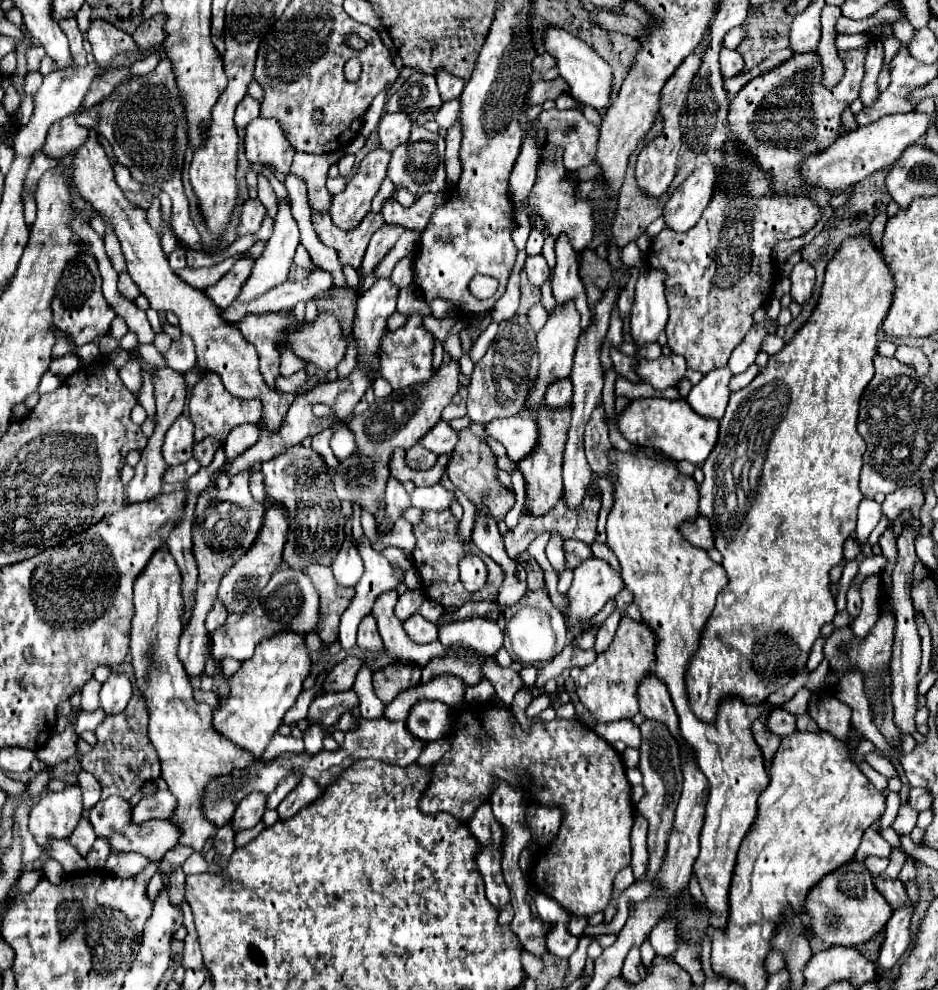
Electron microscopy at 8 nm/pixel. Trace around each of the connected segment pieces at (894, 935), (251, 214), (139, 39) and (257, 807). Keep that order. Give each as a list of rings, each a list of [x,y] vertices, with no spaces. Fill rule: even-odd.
[[[898,909],[892,913],[890,921],[886,923],[886,941],[882,945],[878,965],[880,969],[890,969],[902,957],[902,953],[910,945],[910,919],[912,909]]]
[[[248,199],[242,209],[242,221],[238,225],[238,235],[256,233],[262,225],[262,219],[266,217],[266,209],[258,199]]]
[[[154,15],[150,19],[146,19],[134,33],[134,41],[138,47],[142,49],[152,49],[156,45],[160,45],[164,41],[164,33],[162,33],[162,27],[164,27],[164,15]]]
[[[250,793],[248,797],[244,797],[244,801],[240,801],[240,805],[236,807],[236,813],[232,817],[236,831],[256,827],[262,821],[264,811],[266,811],[266,795],[264,793]]]

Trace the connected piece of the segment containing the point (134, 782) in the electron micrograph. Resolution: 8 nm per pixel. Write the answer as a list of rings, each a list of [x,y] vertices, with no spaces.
[[[140,691],[132,695],[128,707],[122,713],[106,717],[106,721],[96,729],[96,737],[98,743],[94,745],[94,749],[82,755],[82,769],[92,773],[100,781],[102,799],[108,799],[110,795],[128,799],[142,783],[160,775],[156,749],[152,749],[152,743],[148,741],[148,707]]]

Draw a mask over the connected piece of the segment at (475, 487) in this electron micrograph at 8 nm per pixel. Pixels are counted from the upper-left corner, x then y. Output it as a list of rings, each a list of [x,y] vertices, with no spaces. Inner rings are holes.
[[[470,429],[460,431],[460,441],[452,451],[452,461],[448,465],[448,479],[472,501],[476,513],[486,513],[494,521],[502,521],[504,515],[514,507],[514,493],[508,491],[498,479],[496,455],[486,441],[478,439]]]

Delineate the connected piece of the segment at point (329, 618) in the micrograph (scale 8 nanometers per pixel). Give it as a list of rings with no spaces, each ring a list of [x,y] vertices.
[[[310,565],[306,575],[312,579],[320,595],[320,625],[316,625],[316,633],[324,643],[334,643],[338,639],[340,617],[354,597],[354,587],[340,587],[332,569],[322,565]]]

